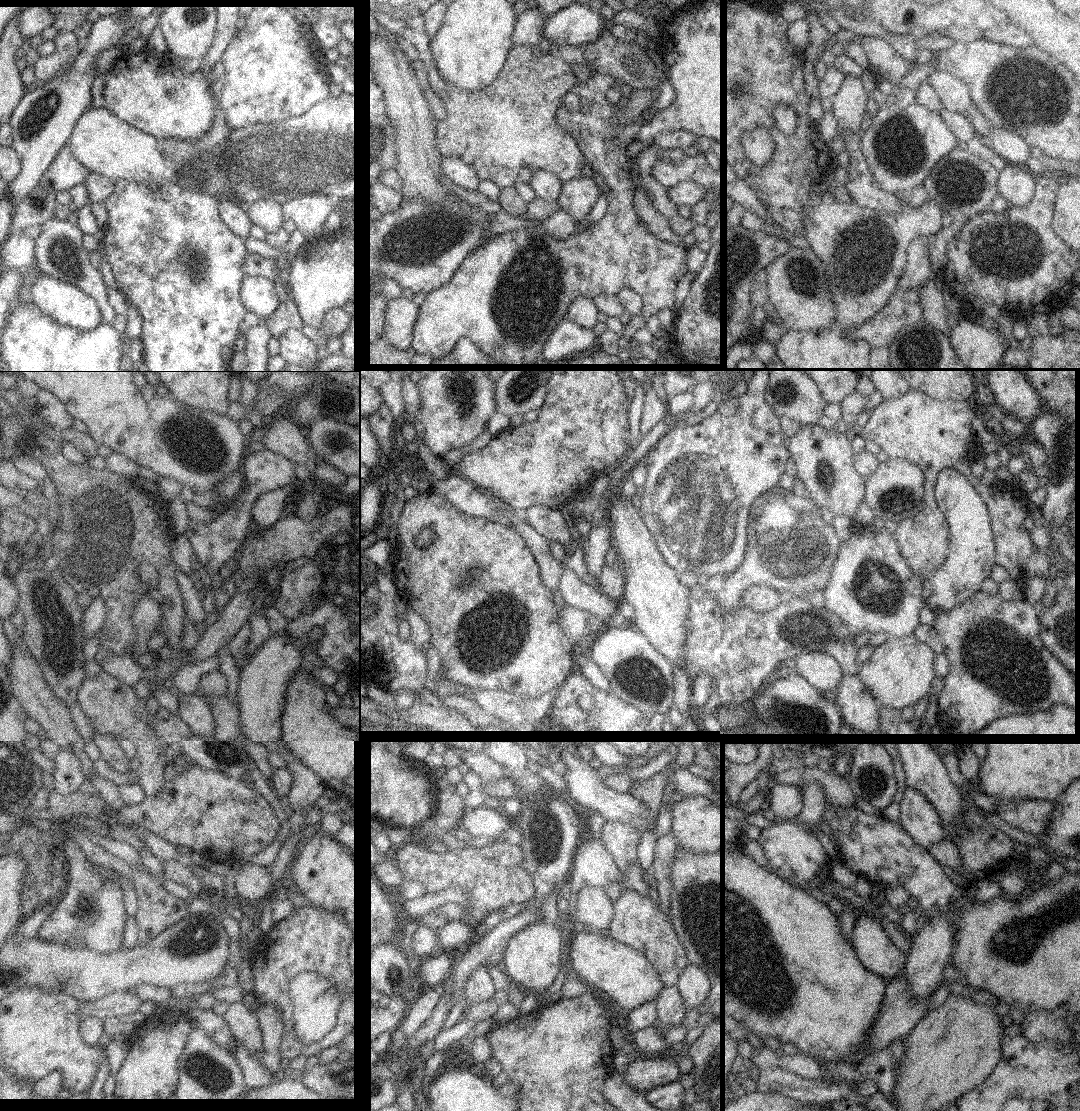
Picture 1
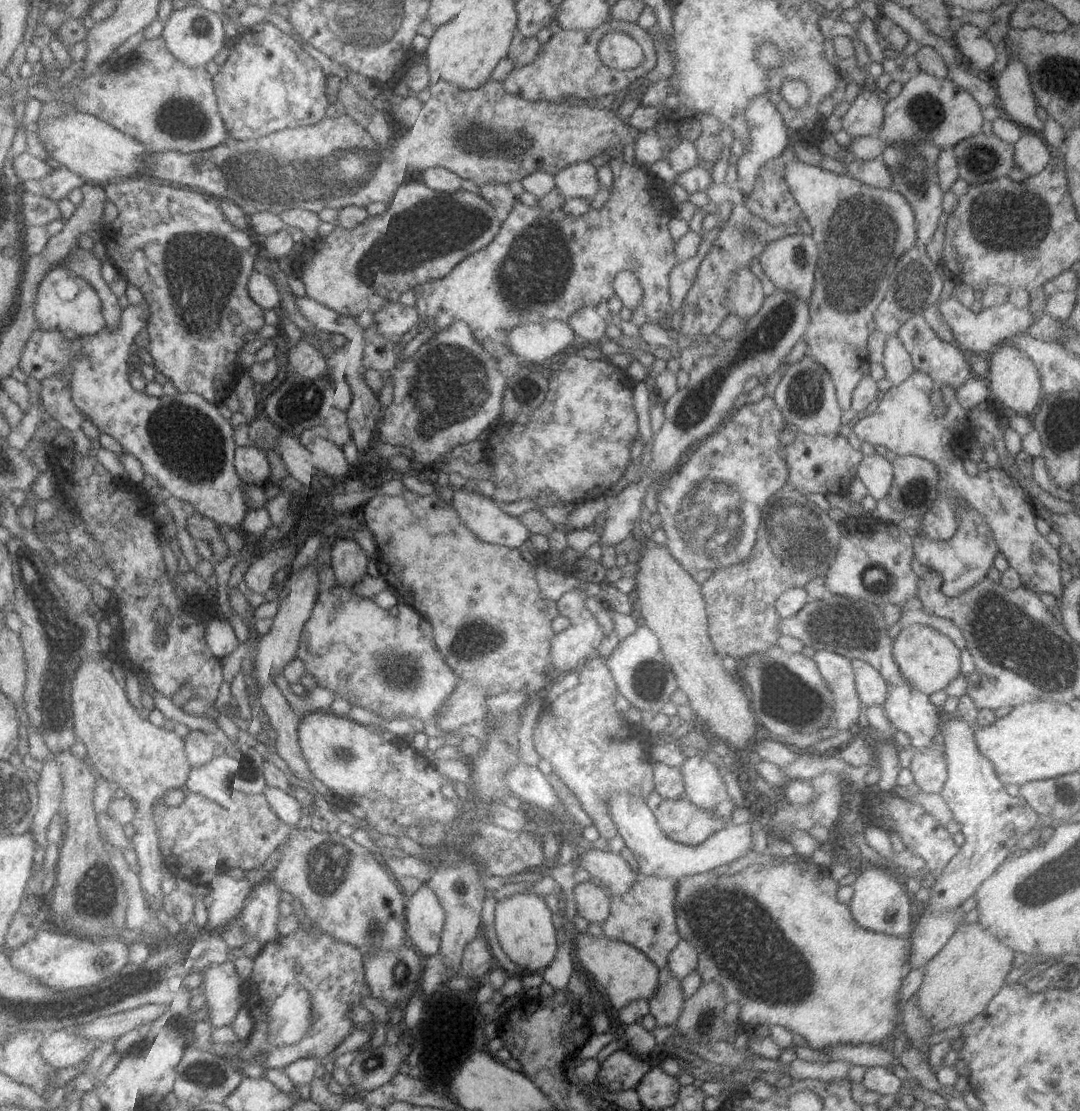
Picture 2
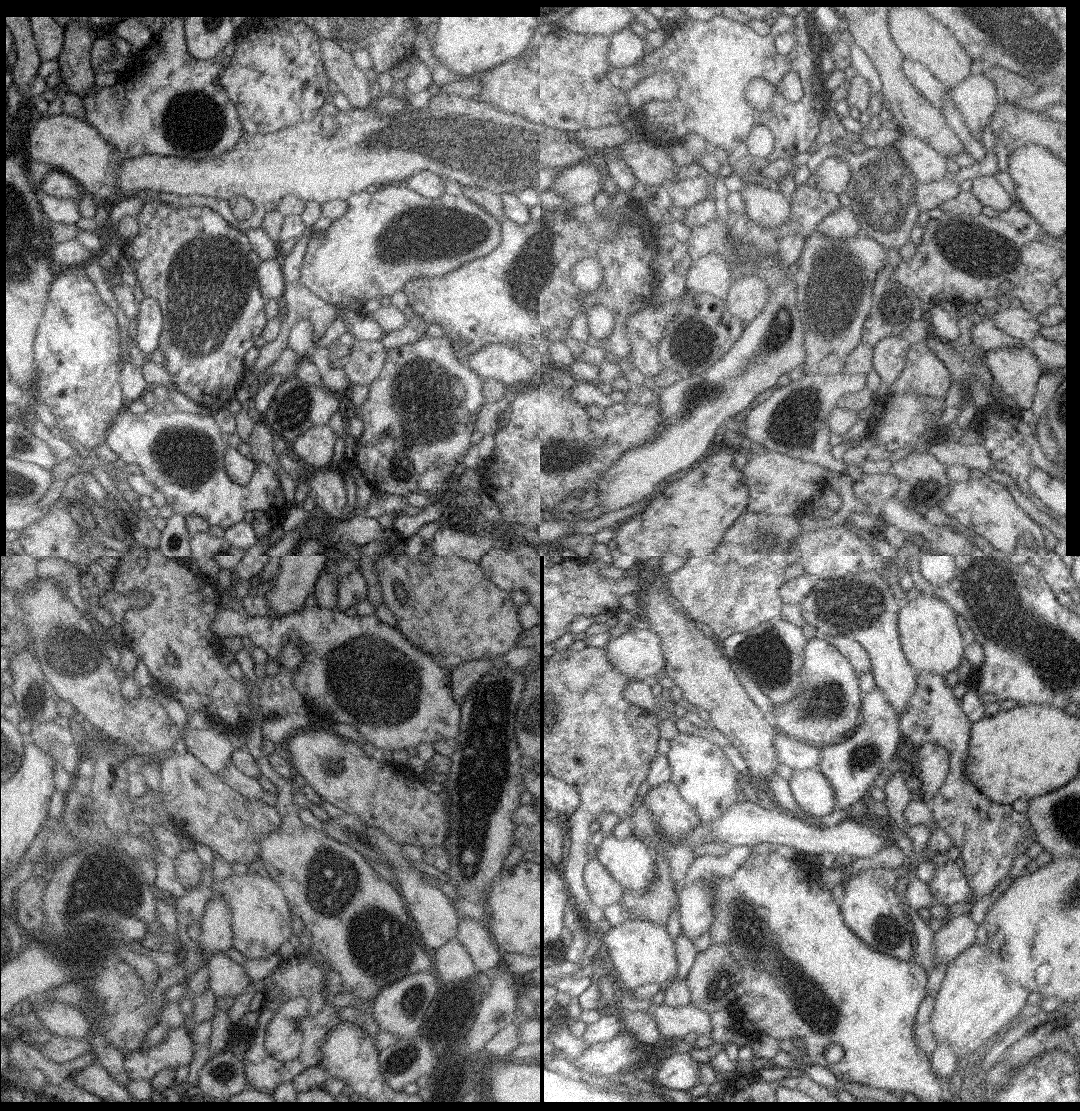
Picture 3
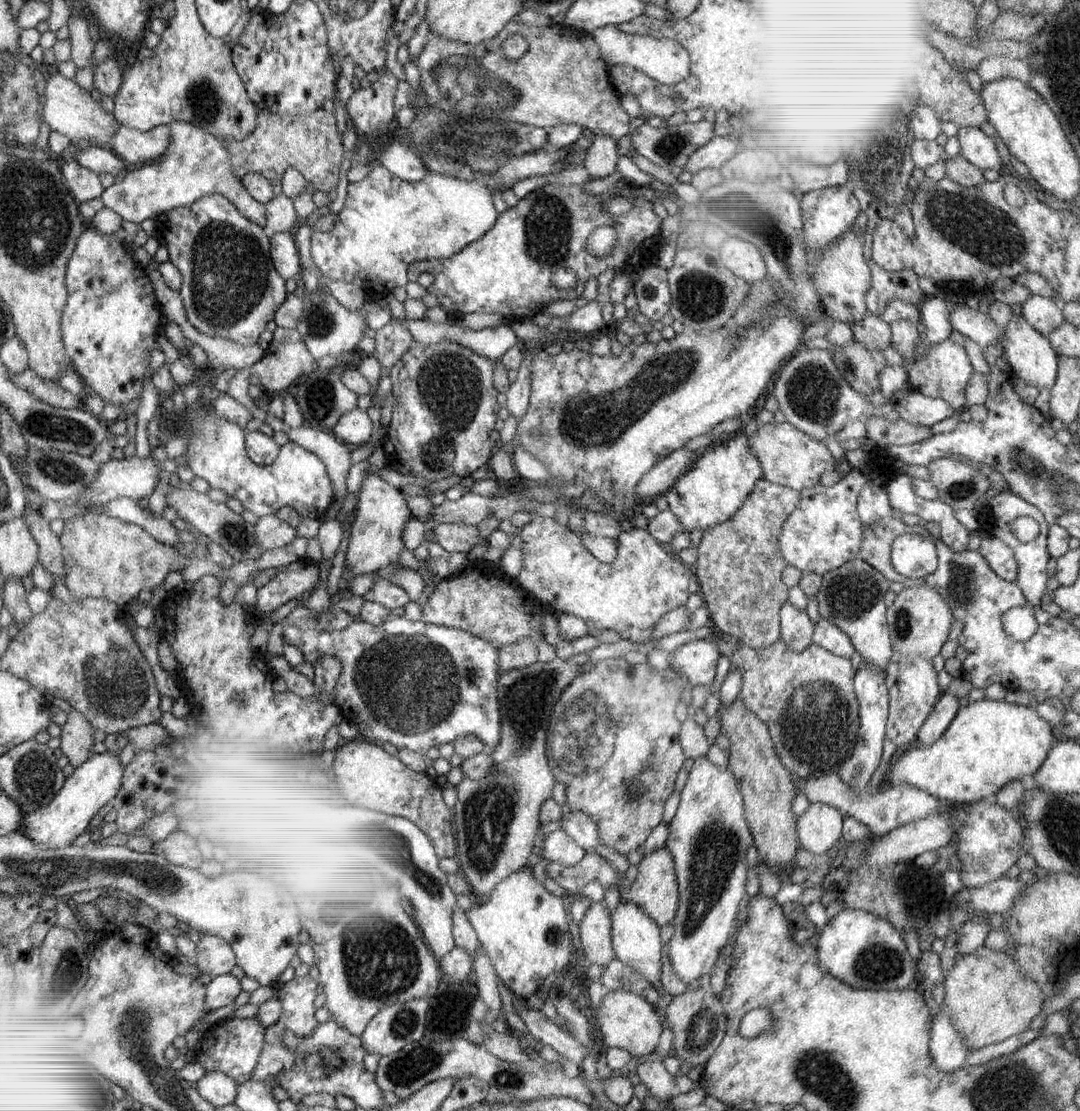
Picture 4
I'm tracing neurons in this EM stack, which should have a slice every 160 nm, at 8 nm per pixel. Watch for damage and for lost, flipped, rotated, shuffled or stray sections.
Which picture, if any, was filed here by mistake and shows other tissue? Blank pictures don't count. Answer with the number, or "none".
none

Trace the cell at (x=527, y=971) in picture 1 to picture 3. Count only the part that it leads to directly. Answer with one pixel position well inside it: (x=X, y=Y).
(x=524, y=908)

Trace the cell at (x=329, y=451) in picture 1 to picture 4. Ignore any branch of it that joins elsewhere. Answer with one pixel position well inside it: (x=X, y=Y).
(x=356, y=428)

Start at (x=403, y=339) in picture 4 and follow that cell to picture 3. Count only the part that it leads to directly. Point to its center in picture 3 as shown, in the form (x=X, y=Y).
(x=365, y=363)

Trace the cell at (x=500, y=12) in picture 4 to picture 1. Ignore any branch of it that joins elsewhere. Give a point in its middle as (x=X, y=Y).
(x=479, y=31)

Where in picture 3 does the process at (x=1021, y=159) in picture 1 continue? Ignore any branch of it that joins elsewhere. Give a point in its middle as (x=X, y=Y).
(x=975, y=99)

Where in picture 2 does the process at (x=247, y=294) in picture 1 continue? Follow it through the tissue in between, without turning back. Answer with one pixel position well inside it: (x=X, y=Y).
(x=262, y=289)

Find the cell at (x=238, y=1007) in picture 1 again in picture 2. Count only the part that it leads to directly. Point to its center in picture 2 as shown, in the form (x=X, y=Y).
(x=222, y=988)

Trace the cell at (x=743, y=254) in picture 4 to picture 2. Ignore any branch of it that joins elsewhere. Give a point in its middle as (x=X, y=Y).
(x=792, y=265)

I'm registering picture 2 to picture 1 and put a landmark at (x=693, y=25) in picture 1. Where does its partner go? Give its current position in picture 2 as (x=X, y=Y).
(x=690, y=12)

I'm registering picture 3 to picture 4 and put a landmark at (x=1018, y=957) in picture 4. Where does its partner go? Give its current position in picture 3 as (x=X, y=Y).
(x=1022, y=940)

